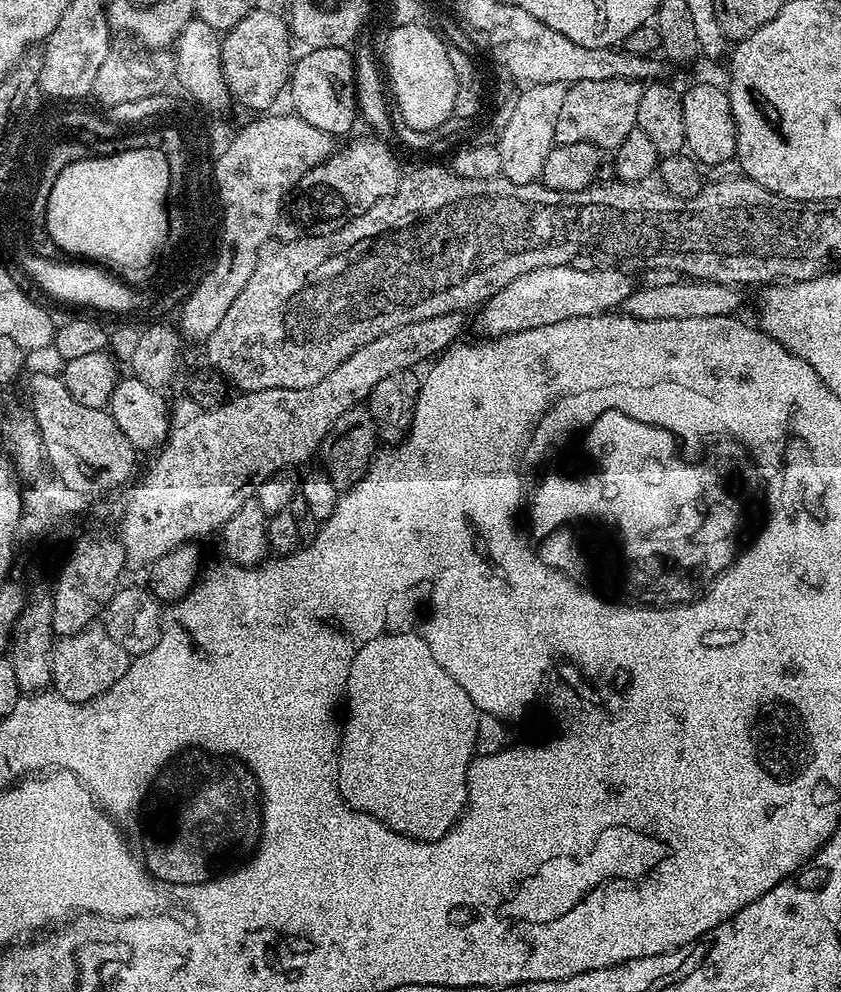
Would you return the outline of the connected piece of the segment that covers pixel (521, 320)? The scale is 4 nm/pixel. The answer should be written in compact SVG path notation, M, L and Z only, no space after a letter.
M570 264L554 266L553 268L539 268L530 270L530 274L522 274L510 286L498 290L491 298L484 301L480 312L480 328L488 338L518 334L522 330L534 330L542 326L554 326L554 322L566 322L570 318L583 316L603 316L611 313L619 306L627 305L628 300L634 295L632 280L624 272L619 272L619 267L604 266L594 270L579 271L571 268Z

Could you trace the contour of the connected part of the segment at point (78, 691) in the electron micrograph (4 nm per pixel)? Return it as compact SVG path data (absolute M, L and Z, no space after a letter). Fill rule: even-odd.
M96 626L78 636L66 636L56 641L52 683L57 696L70 701L73 706L84 706L104 693L112 691L123 676L127 676L130 657L122 646L110 638L103 627Z

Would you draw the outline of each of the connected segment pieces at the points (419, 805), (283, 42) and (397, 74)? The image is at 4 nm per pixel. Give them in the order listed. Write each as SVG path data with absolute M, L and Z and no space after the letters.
M393 632L387 636L379 636L358 653L350 666L346 689L346 719L343 721L340 737L340 793L349 808L373 816L401 836L421 842L441 840L454 825L460 823L468 802L468 752L472 752L472 736L476 736L476 716L472 716L472 704L468 704L468 696L464 696L464 692L460 692L460 688L456 688L456 684L448 680L446 670L442 670L434 654L430 654L430 646L424 641L424 637L417 636L414 632Z
M254 10L228 32L223 33L220 46L220 64L227 68L232 87L242 100L255 105L267 113L271 104L280 96L280 91L290 84L290 73L294 67L292 56L293 37L287 19L272 12Z
M419 22L393 27L393 32L388 36L386 76L390 81L390 92L398 116L400 111L399 119L414 130L435 133L436 128L453 119L462 84L457 79L454 56L452 52L448 53L450 48L445 37L435 27L427 28L426 25Z

